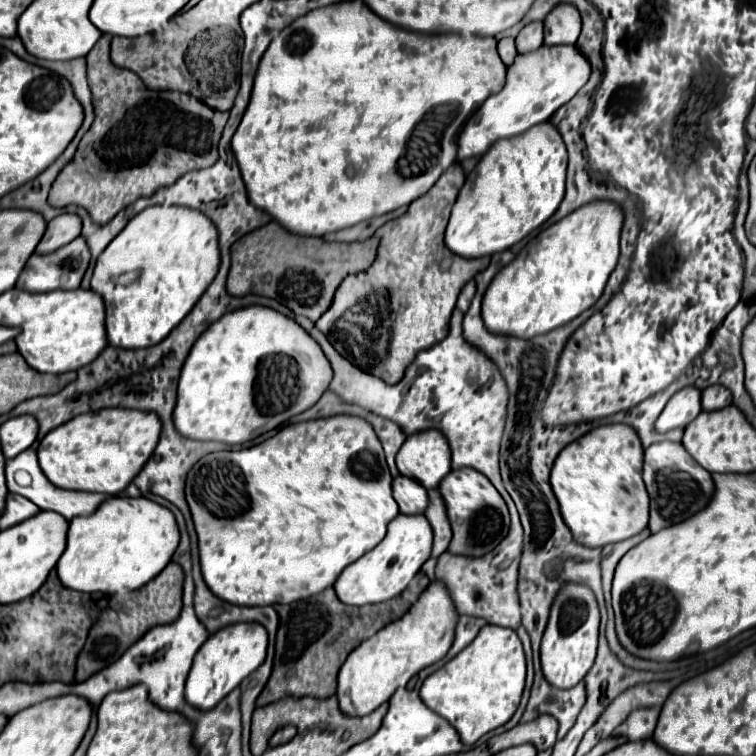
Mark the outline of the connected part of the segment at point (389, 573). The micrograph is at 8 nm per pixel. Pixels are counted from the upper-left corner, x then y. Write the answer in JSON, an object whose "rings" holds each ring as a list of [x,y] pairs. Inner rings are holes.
{"rings":[[[397,515],[387,529],[387,537],[375,549],[371,549],[367,557],[359,557],[355,565],[347,565],[347,569],[343,569],[339,581],[335,581],[333,585],[339,601],[343,601],[345,605],[363,607],[393,599],[407,587],[407,583],[415,577],[421,565],[429,559],[431,543],[433,543],[433,531],[423,515],[419,517]]]}

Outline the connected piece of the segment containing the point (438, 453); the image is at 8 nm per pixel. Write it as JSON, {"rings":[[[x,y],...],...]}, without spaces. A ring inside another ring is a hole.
{"rings":[[[435,429],[409,435],[403,443],[403,449],[399,449],[397,453],[397,469],[401,475],[419,481],[425,489],[439,487],[441,479],[451,471],[451,451],[445,437]]]}

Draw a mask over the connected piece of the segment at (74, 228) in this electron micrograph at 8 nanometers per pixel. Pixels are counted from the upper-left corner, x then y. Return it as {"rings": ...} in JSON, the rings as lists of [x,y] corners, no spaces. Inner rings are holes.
{"rings":[[[73,213],[59,215],[47,225],[47,231],[45,231],[41,243],[37,245],[35,253],[39,253],[39,255],[53,253],[53,251],[61,249],[63,245],[71,243],[73,239],[77,239],[79,235],[81,235],[81,219]]]}

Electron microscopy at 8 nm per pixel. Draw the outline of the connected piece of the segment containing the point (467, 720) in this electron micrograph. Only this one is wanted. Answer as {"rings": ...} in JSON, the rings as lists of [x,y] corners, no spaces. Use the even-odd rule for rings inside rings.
{"rings":[[[485,625],[477,637],[449,663],[431,673],[421,685],[423,703],[445,717],[459,733],[465,745],[477,743],[485,733],[505,725],[525,687],[525,655],[513,629]]]}

